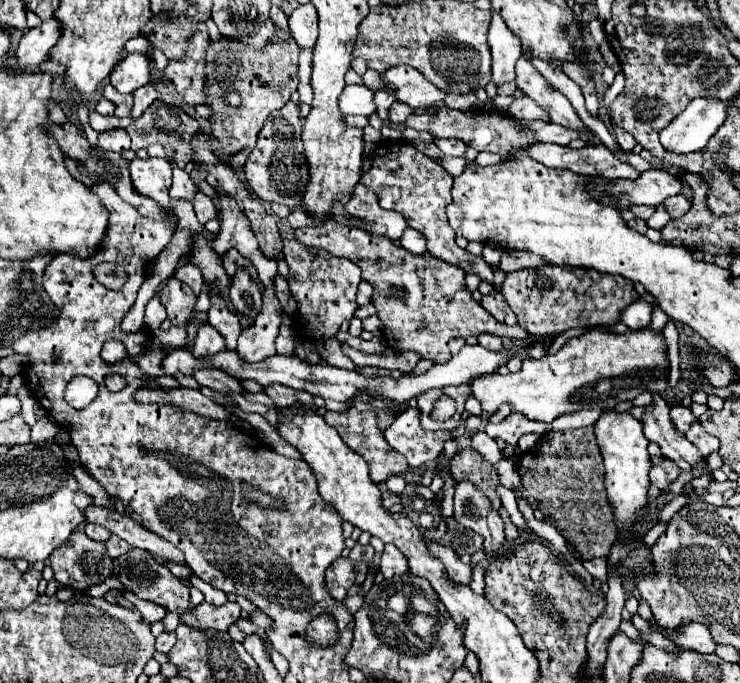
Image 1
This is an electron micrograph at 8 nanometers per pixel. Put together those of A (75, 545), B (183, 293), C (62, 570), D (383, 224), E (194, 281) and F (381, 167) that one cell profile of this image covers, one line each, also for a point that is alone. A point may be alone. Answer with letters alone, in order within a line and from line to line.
A C
B
D
E
F

